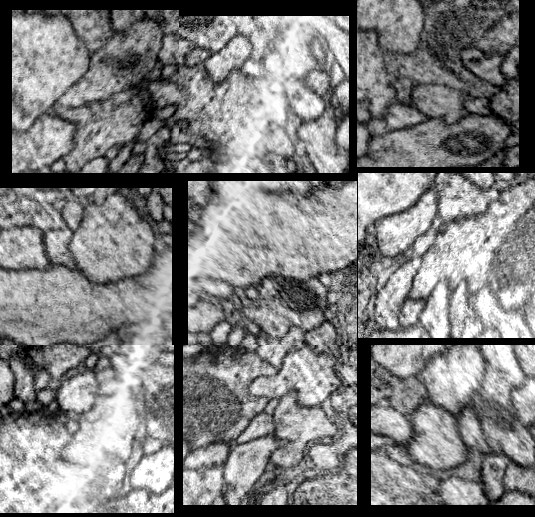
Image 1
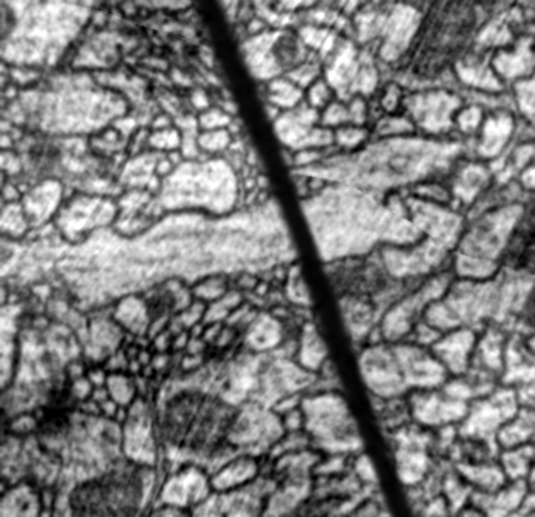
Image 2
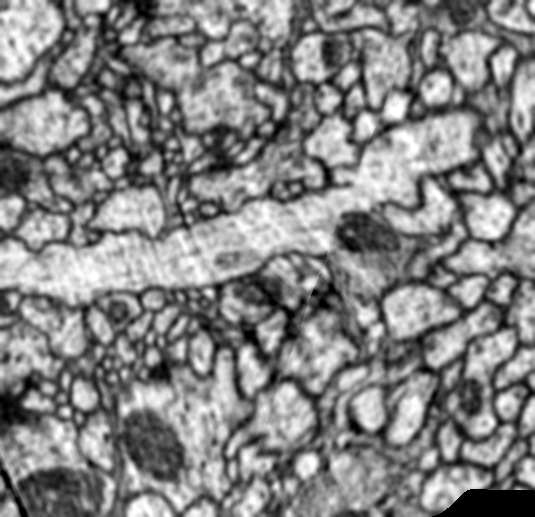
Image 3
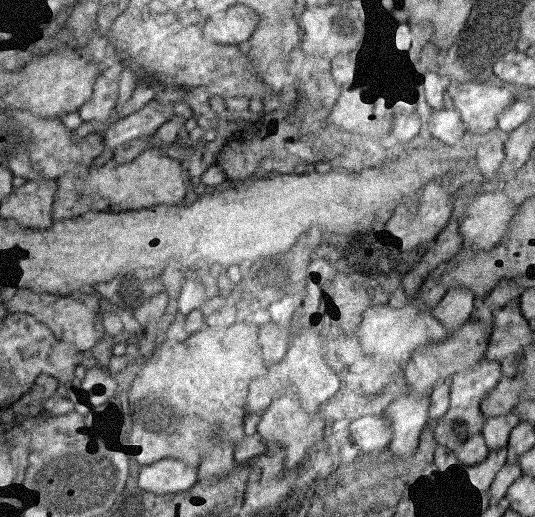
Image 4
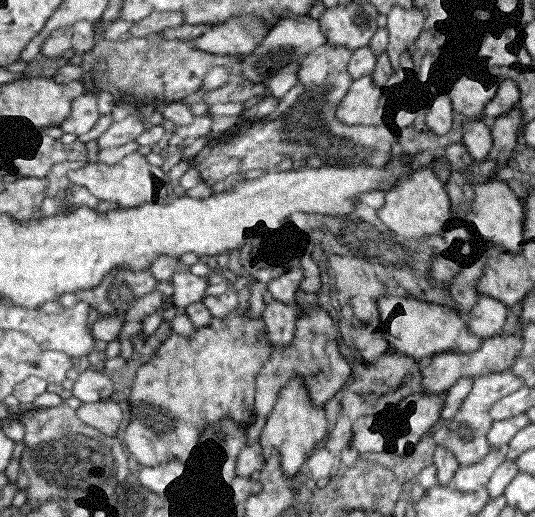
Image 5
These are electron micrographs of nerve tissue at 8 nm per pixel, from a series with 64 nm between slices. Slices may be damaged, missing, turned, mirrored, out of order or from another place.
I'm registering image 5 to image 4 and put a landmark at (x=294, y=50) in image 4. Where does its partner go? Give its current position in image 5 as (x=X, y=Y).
(x=312, y=55)

